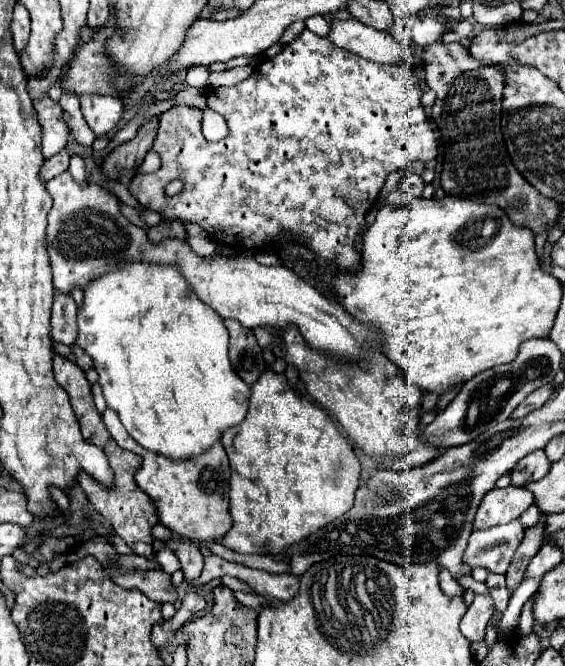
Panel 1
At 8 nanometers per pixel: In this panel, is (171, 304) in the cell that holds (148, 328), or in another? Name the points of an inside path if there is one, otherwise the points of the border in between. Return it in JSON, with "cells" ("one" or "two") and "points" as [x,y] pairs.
{"cells":"one","points":[[158,312]]}

